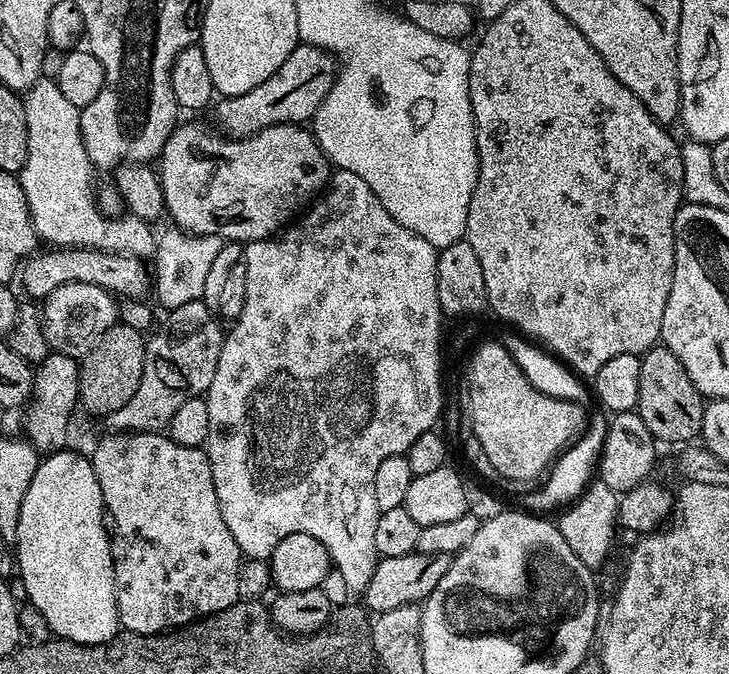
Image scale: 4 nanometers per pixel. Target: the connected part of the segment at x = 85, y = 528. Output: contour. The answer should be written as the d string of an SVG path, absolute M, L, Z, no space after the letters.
M68 451L49 452L41 459L38 470L34 470L30 490L22 498L22 514L18 514L18 534L14 541L18 579L24 583L29 602L40 611L53 637L79 644L107 644L121 631L121 626L102 486L98 486L91 459L85 453L83 456Z

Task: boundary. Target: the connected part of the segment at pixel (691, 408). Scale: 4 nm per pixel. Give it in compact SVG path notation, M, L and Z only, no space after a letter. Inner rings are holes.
M653 346L640 356L638 402L635 411L640 414L642 422L656 442L661 445L684 446L695 441L700 435L705 403L705 397L700 395L694 382L690 382L686 366L682 366L682 362L674 358L671 350L663 346Z

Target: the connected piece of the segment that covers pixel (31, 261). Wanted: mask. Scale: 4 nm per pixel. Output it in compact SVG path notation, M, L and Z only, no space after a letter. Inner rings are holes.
M53 247L52 252L37 251L28 257L22 265L18 280L24 283L29 297L43 298L53 290L70 282L86 282L123 298L125 301L139 301L153 287L154 280L150 268L139 256L125 256L123 252L103 252L100 248ZM144 264L147 264L144 265ZM24 272L24 273L23 273ZM37 296L37 297L36 297Z

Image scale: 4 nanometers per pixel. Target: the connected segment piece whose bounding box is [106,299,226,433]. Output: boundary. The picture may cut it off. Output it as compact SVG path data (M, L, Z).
M203 299L178 306L165 316L164 325L160 324L147 337L142 382L138 382L134 398L130 398L122 410L107 417L109 429L163 433L170 418L174 418L174 410L178 410L178 406L190 398L204 396L210 382L214 382L214 370L218 370L218 354L222 354L226 335L225 329L220 329L217 317L204 304Z

